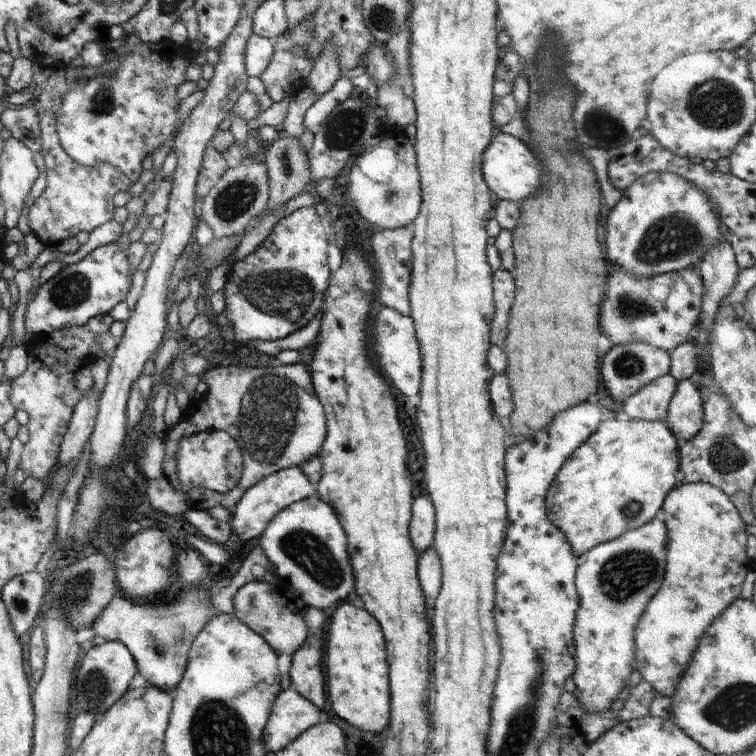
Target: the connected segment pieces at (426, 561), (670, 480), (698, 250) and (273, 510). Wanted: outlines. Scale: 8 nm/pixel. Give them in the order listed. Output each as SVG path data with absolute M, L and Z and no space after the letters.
M428 548L424 554L418 556L417 574L426 606L428 606L428 610L432 610L434 600L442 586L440 562L432 548Z
M629 419L628 422L618 422L618 420L606 420L601 422L598 429L582 444L572 452L572 457L563 465L563 468L558 472L555 481L552 482L552 487L548 490L546 496L548 519L555 524L555 526L566 536L572 551L580 556L588 550L595 548L596 545L606 543L608 541L619 538L624 532L628 530L639 528L648 522L651 522L658 515L664 500L668 494L676 487L676 472L679 470L680 456L679 446L680 440L667 428L665 421L641 421L637 419Z
M654 172L636 180L623 191L621 200L608 214L606 258L618 269L636 279L653 278L687 267L695 268L703 255L723 239L723 222L707 197L681 177Z
M293 465L272 475L266 476L255 486L248 488L248 491L242 496L236 509L233 510L232 520L230 520L231 530L238 535L240 540L248 541L260 537L268 522L285 507L297 501L313 497L317 493L316 486L304 475L298 465Z

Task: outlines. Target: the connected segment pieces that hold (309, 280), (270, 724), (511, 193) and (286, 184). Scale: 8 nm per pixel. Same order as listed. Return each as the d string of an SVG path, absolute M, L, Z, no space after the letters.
M311 205L308 207L298 208L295 212L292 212L289 216L281 218L281 220L272 228L272 232L260 246L242 260L236 260L230 268L226 285L222 290L225 297L225 310L224 314L228 317L230 324L232 324L233 332L235 335L235 341L239 342L240 345L248 345L253 341L278 341L289 336L292 332L303 328L308 325L308 322L316 316L318 312L324 308L324 300L326 290L328 288L329 279L331 278L331 272L327 262L327 250L328 250L328 237L325 232L324 226L322 225L321 217L318 216L316 210Z
M292 688L281 691L273 701L261 742L272 754L287 748L305 731L320 723L320 710Z
M502 132L492 138L492 143L484 152L482 173L484 181L494 197L498 197L501 201L514 203L534 196L534 190L540 190L542 178L544 178L542 164L528 150L528 146L522 144L518 138L512 138L512 136L502 134Z
M281 138L266 144L266 162L269 177L269 206L274 208L304 191L311 180L306 150L299 138Z

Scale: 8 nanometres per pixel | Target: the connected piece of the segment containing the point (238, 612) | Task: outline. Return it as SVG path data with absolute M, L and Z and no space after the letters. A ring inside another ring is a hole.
M253 581L242 586L232 598L234 613L246 627L254 630L278 654L294 655L305 644L307 631L302 619L306 604L287 589Z

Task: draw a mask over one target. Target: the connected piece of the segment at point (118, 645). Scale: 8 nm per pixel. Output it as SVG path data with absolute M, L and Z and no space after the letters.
M119 641L94 646L83 656L72 684L72 708L76 712L91 713L98 717L109 710L129 690L130 681L138 673L136 662L128 648Z

